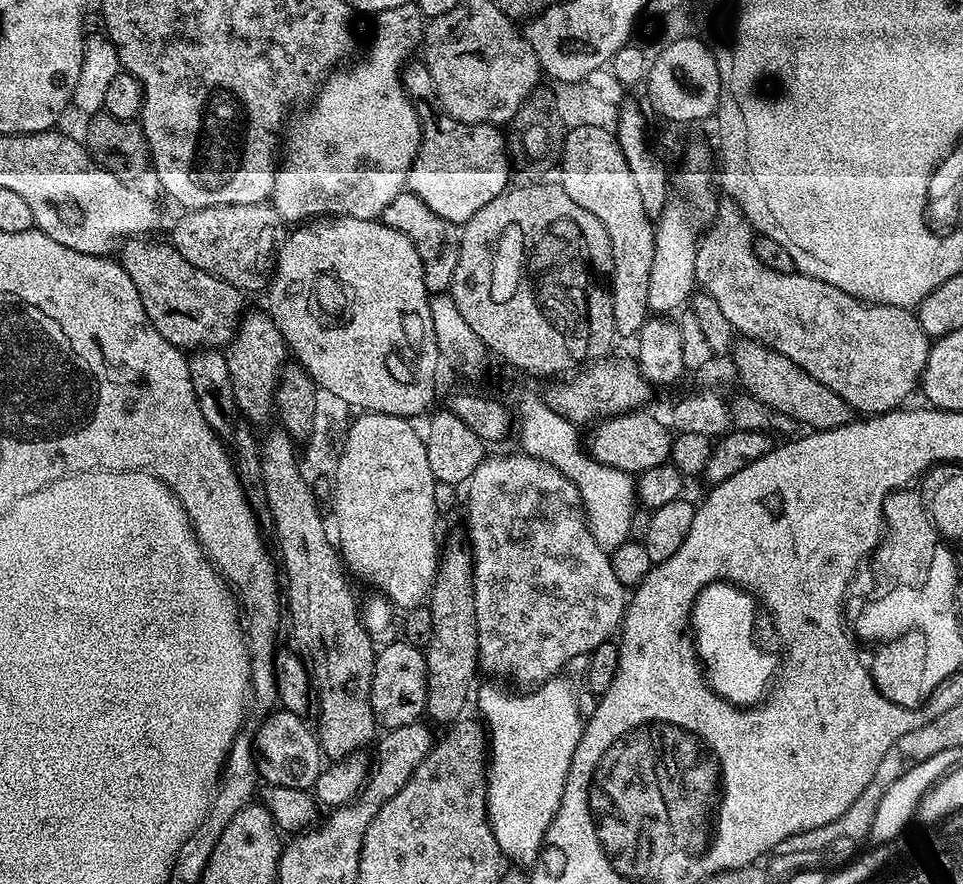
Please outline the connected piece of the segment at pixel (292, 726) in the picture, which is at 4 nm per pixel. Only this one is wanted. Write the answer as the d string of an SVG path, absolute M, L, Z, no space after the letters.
M278 708L259 725L254 735L253 753L256 757L257 775L271 787L309 791L316 785L324 769L324 755L315 731L303 721L299 713Z

